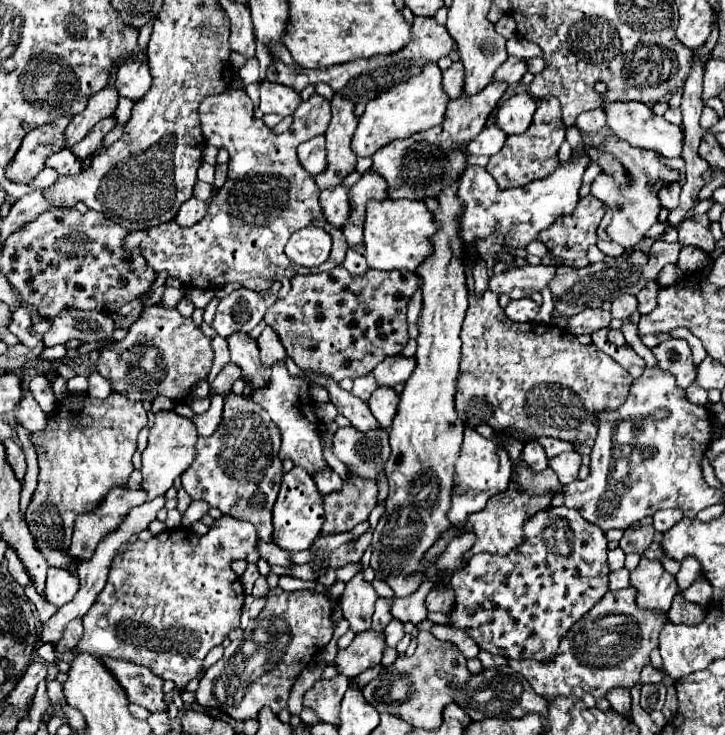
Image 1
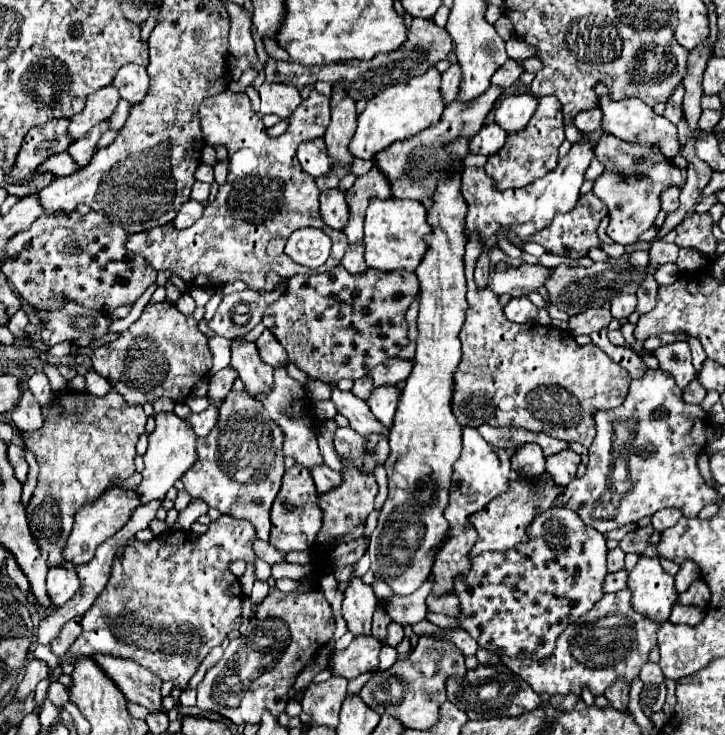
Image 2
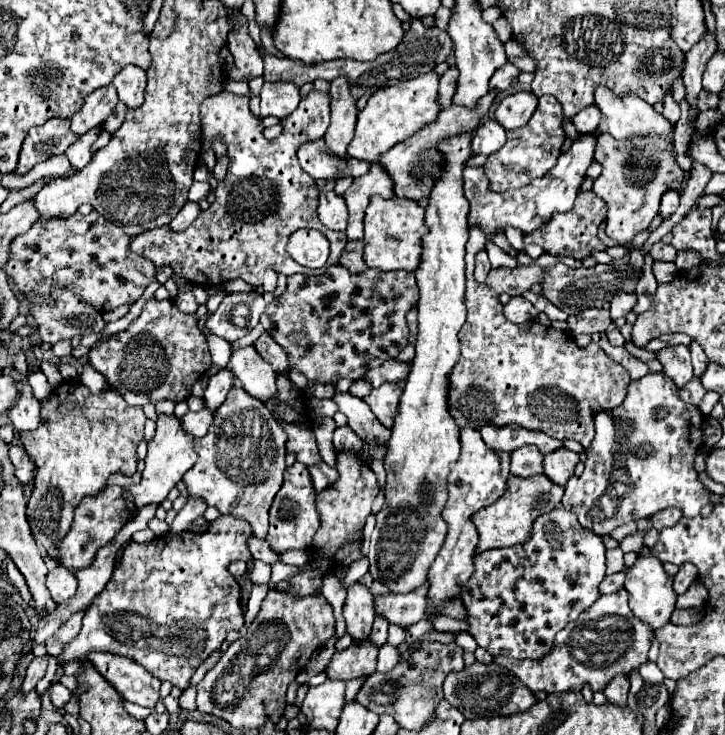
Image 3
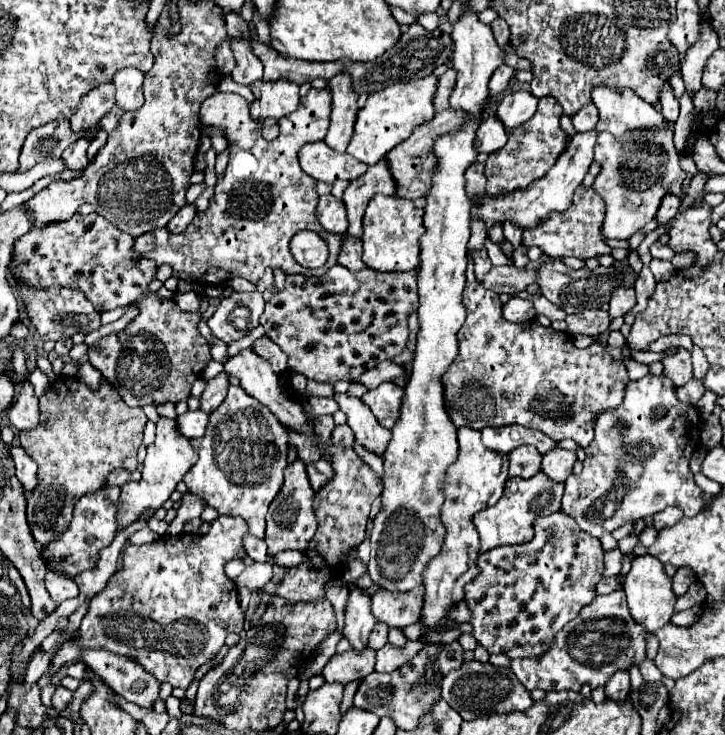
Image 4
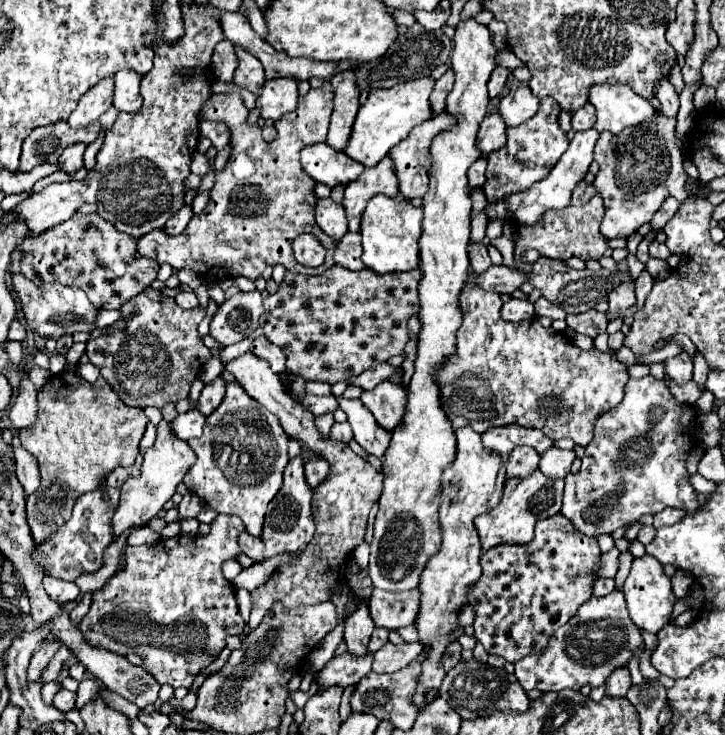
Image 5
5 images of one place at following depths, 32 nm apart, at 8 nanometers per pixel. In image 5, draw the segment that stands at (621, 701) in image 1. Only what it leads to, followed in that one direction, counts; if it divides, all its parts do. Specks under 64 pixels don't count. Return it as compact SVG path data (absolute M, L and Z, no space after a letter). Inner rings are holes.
M620 668L620 670L614 670L614 674L610 674L610 678L606 680L606 694L610 698L624 698L630 686L632 682L630 682L628 668Z

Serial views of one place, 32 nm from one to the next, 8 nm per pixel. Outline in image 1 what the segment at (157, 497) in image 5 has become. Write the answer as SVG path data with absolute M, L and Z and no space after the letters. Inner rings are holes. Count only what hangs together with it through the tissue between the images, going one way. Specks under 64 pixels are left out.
M160 410L156 412L156 422L148 436L148 446L142 452L142 488L148 492L148 500L166 494L172 482L192 464L194 460L194 444L198 440L198 432L194 430L194 422L176 414L174 410Z

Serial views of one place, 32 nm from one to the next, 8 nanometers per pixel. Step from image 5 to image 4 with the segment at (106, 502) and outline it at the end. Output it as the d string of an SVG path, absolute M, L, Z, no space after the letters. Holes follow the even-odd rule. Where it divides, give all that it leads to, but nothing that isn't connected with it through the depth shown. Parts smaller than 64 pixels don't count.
M104 486L102 490L98 490L94 494L82 496L78 500L78 506L74 506L74 518L72 518L68 530L64 534L60 534L58 540L54 540L46 548L44 558L52 562L54 570L66 572L68 576L74 578L78 572L94 568L94 564L98 560L98 552L102 550L102 546L108 546L118 532L118 522L116 522L118 506L120 506L120 488L118 486Z

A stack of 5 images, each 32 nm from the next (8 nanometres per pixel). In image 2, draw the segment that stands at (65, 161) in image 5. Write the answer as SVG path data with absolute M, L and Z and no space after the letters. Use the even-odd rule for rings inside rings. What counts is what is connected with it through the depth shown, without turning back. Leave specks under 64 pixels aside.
M104 120L104 122L100 122L98 126L90 128L90 132L88 132L84 138L80 138L80 140L76 140L76 142L72 142L72 144L68 146L68 152L72 154L74 162L76 162L80 168L84 168L84 166L90 162L92 154L96 152L96 144L98 144L100 136L102 136L108 128L110 128L110 122Z

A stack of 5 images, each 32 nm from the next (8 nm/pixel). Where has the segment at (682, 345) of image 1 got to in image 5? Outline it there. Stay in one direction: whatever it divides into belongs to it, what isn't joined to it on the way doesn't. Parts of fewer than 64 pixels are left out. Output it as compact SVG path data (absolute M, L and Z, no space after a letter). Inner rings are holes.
M684 350L678 356L664 360L664 370L666 376L676 384L686 384L692 380L692 360Z

